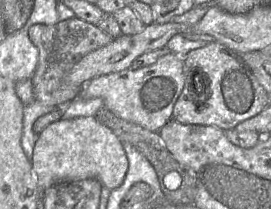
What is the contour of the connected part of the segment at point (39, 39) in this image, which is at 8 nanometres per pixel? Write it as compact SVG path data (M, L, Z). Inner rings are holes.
M77 17L60 21L52 26L33 25L29 29L29 35L39 50L38 63L31 76L34 100L49 106L58 106L79 96L82 85L69 84L69 72L85 55L113 40L97 25Z

